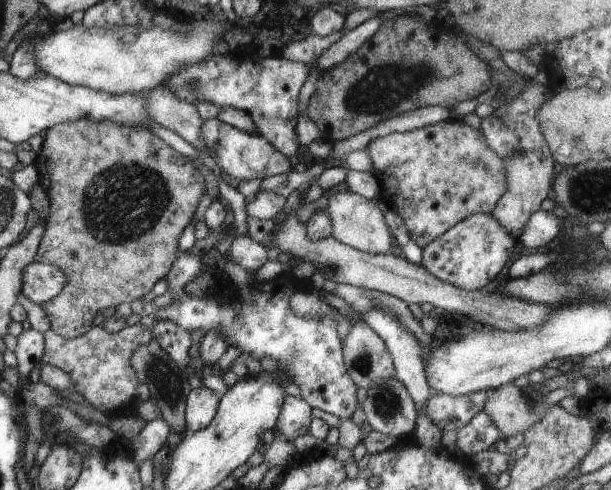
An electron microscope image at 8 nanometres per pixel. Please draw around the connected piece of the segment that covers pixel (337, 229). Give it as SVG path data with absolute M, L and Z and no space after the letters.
M341 191L328 199L325 210L330 216L332 226L330 235L335 240L364 253L374 255L389 253L387 250L391 246L393 235L385 224L381 211L377 209L376 200L363 198L351 191Z

